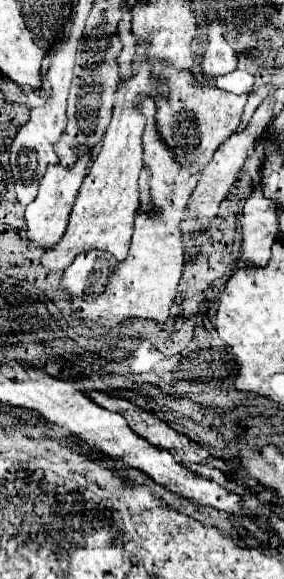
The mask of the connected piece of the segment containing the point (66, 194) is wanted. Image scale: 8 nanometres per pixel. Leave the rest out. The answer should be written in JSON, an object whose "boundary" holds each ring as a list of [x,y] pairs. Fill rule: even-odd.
{"boundary":[[[80,149],[82,157],[72,169],[66,169],[62,165],[50,165],[40,181],[40,191],[38,197],[26,207],[24,211],[24,221],[26,221],[26,239],[36,247],[36,249],[52,249],[64,235],[68,217],[74,205],[74,199],[78,195],[78,189],[86,177],[88,163],[92,161],[90,155],[84,155],[84,149]]]}

